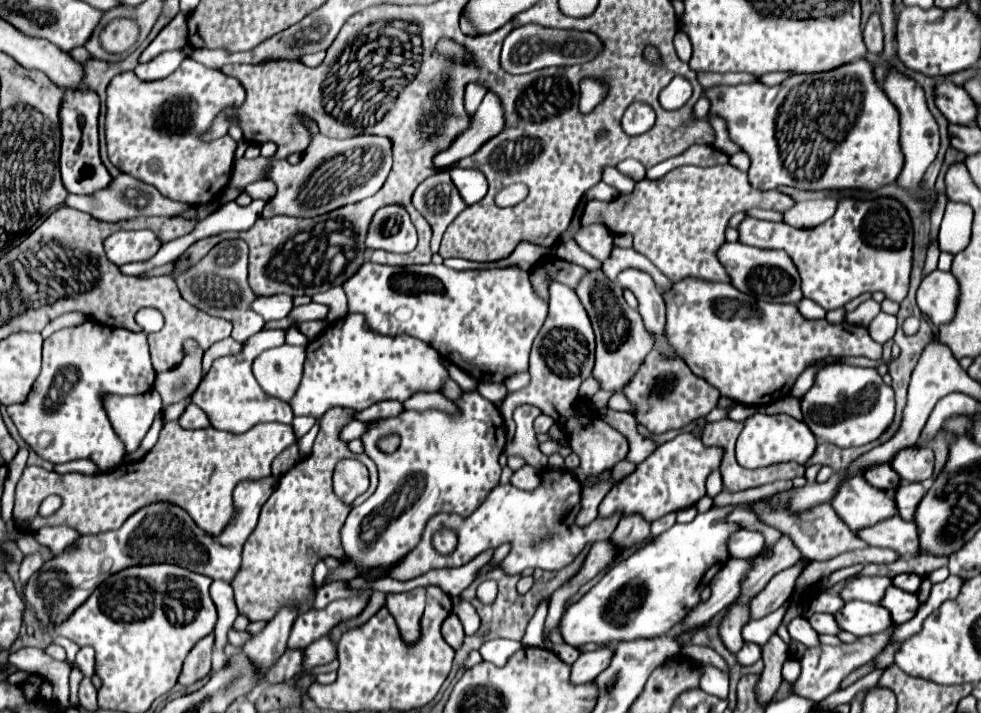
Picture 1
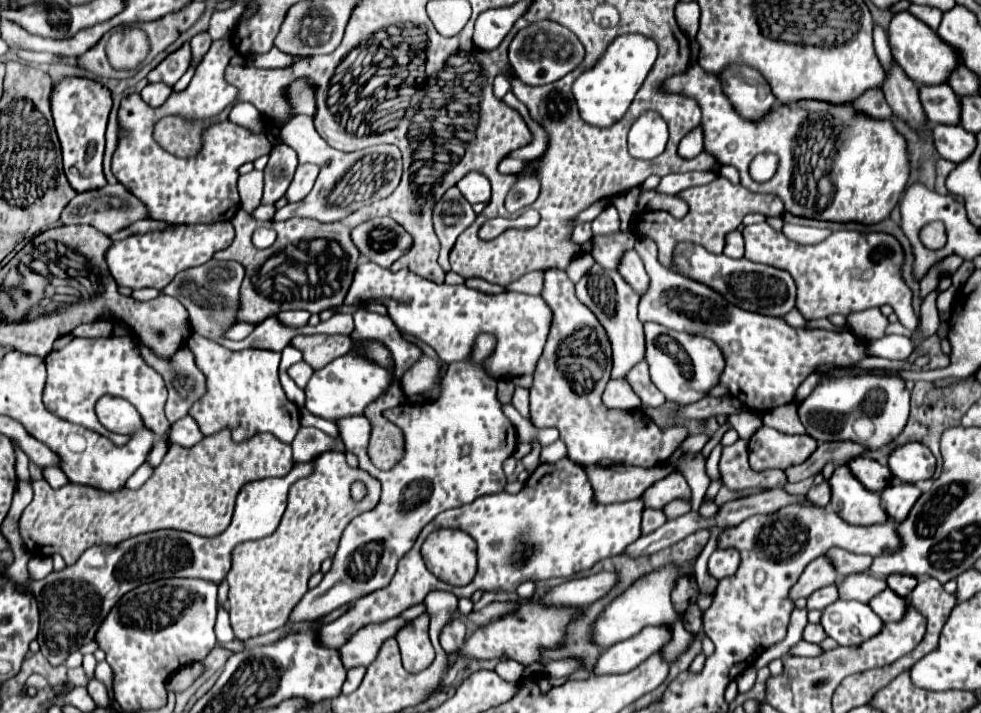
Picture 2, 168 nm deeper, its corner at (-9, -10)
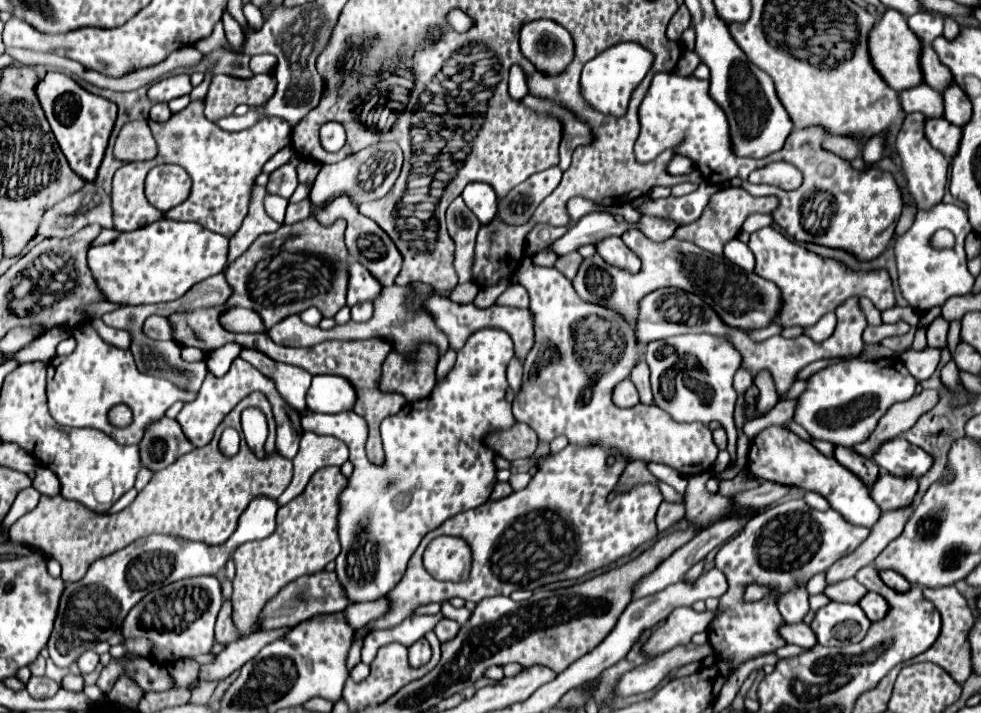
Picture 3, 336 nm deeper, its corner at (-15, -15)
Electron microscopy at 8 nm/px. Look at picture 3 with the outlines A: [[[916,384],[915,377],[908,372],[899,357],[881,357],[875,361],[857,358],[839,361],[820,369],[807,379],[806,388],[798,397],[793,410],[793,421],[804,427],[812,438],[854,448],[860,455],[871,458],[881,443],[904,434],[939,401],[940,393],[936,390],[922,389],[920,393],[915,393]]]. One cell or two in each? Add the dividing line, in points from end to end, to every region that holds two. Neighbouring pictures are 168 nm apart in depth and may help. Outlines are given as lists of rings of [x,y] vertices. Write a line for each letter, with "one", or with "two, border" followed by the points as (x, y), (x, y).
A: two, border (915, 393), (910, 398), (894, 402), (878, 420), (869, 437), (852, 447)

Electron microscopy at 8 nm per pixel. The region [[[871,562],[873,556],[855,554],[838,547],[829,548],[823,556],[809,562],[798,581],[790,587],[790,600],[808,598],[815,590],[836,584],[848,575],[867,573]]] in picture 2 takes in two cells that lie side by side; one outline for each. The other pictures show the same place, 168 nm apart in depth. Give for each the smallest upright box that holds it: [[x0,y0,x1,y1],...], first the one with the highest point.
[[823,547,873,578],[790,556,840,601]]

